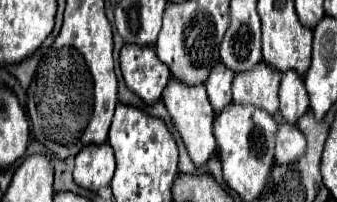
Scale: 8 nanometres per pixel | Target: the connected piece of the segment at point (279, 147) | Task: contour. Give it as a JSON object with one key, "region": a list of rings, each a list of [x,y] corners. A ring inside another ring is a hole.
{"region":[[[279,121],[275,133],[275,163],[293,163],[305,151],[305,137],[297,125]]]}

